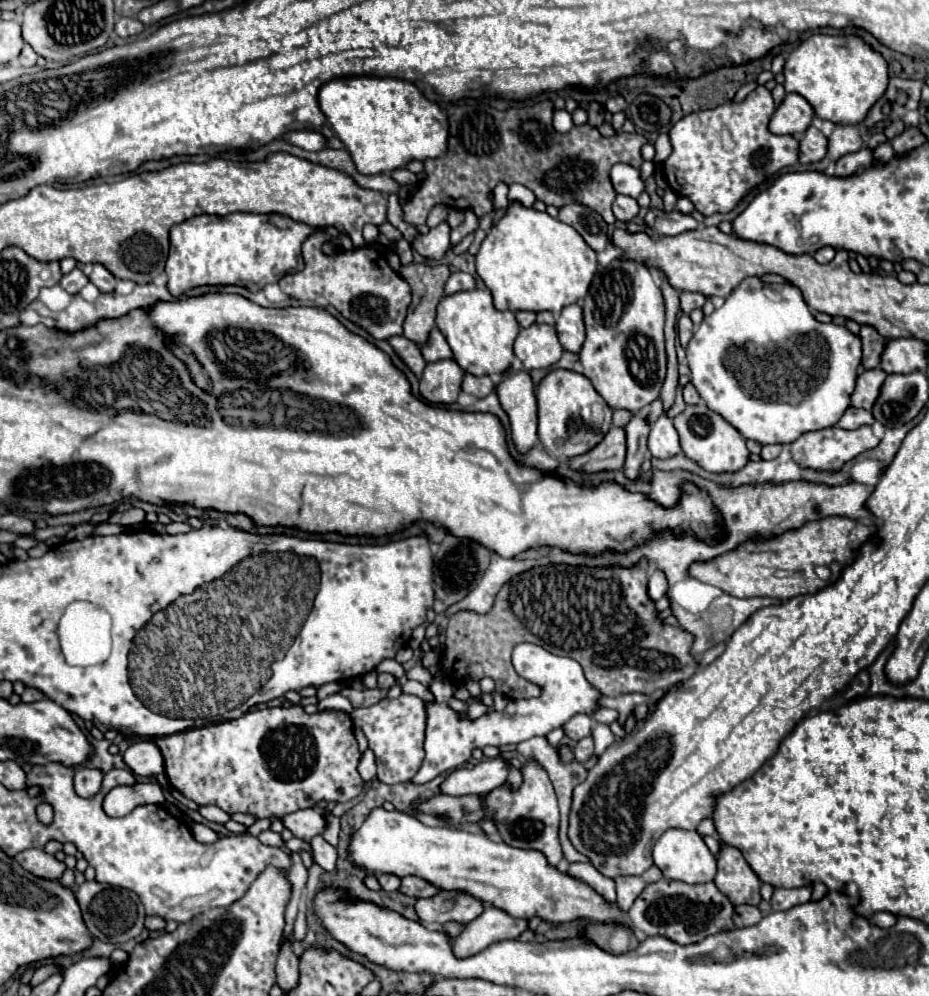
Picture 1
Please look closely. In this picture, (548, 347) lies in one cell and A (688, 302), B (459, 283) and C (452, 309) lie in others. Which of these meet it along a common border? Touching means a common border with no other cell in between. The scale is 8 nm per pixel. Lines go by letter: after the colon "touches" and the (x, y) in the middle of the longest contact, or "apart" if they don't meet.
A: apart
B: apart
C: touches (513, 344)

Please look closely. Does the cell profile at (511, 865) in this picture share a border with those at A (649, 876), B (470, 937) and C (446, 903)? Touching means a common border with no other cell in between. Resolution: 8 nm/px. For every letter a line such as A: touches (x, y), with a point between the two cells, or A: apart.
A: touches (620, 908)
B: touches (506, 911)
C: touches (465, 892)

